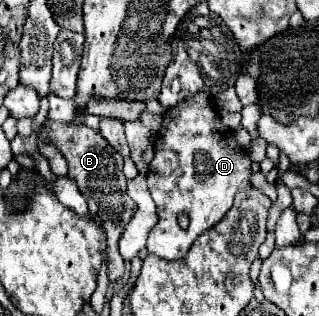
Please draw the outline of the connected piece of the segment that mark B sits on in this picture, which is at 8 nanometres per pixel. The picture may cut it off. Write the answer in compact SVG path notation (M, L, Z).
M68 123L68 125L64 125L62 133L48 135L48 141L66 157L68 177L72 181L76 181L80 193L86 199L94 199L100 205L98 217L102 221L102 229L108 235L108 257L106 257L108 279L110 281L120 279L124 275L124 259L118 253L118 239L120 239L124 227L128 225L128 221L132 219L134 209L136 209L136 203L126 195L126 177L122 173L124 159L112 147L108 147L108 143L104 141L104 137L100 133L92 131L86 125Z

